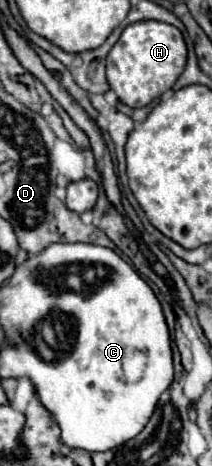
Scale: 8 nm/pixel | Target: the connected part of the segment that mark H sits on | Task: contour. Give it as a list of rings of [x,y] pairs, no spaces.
[[[137,21],[127,25],[119,41],[107,55],[107,81],[117,93],[119,101],[129,107],[145,107],[161,93],[169,91],[183,73],[187,61],[187,47],[177,27],[161,21]]]

